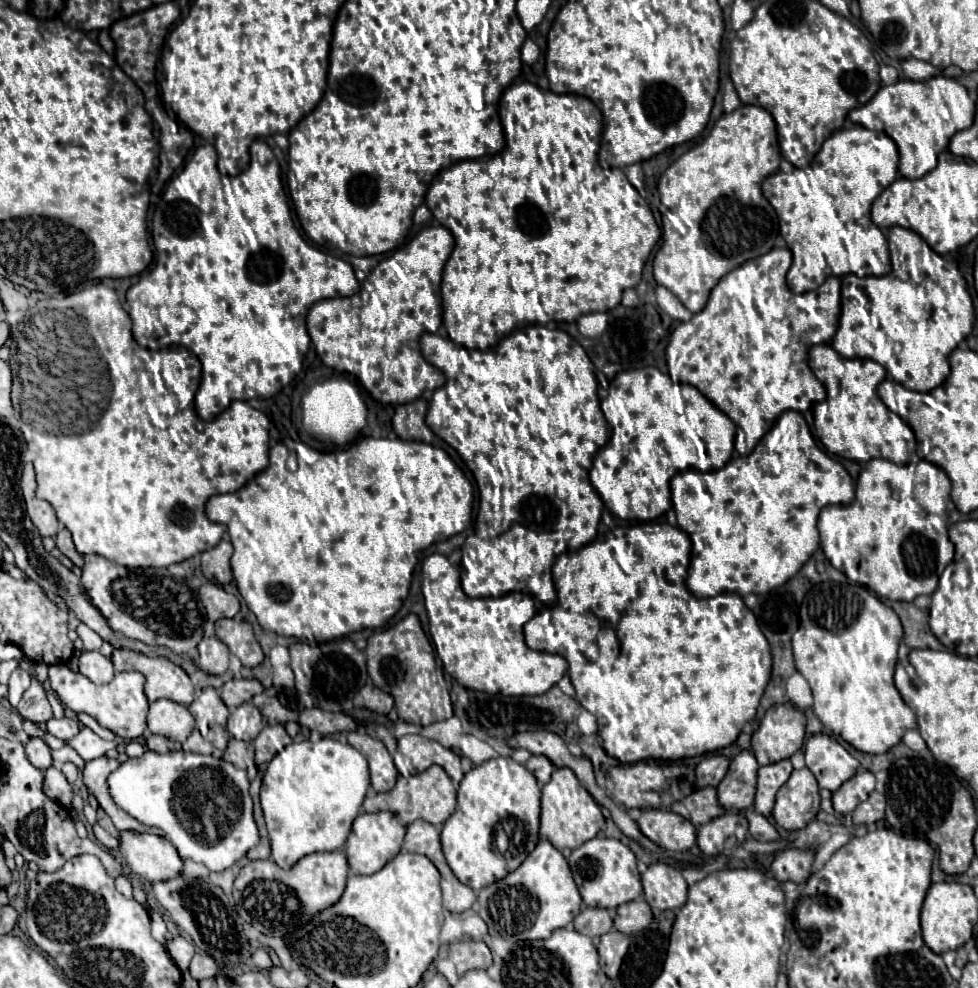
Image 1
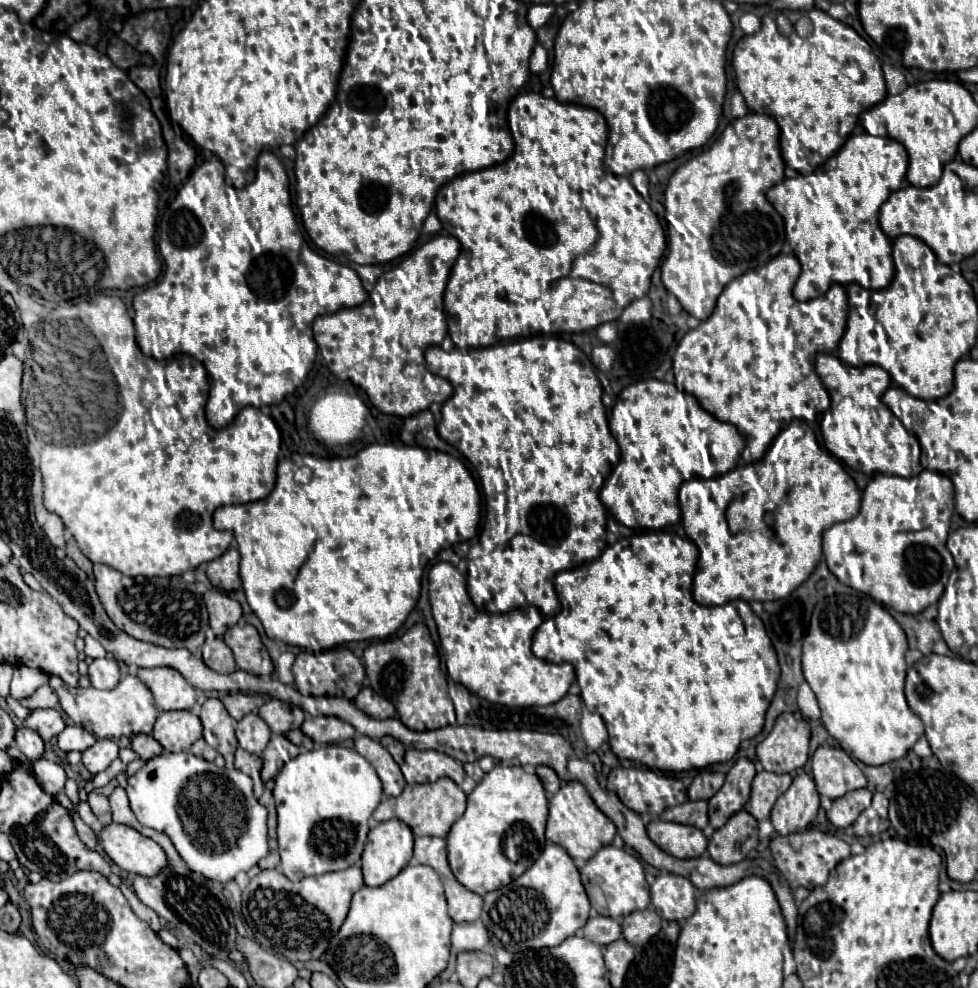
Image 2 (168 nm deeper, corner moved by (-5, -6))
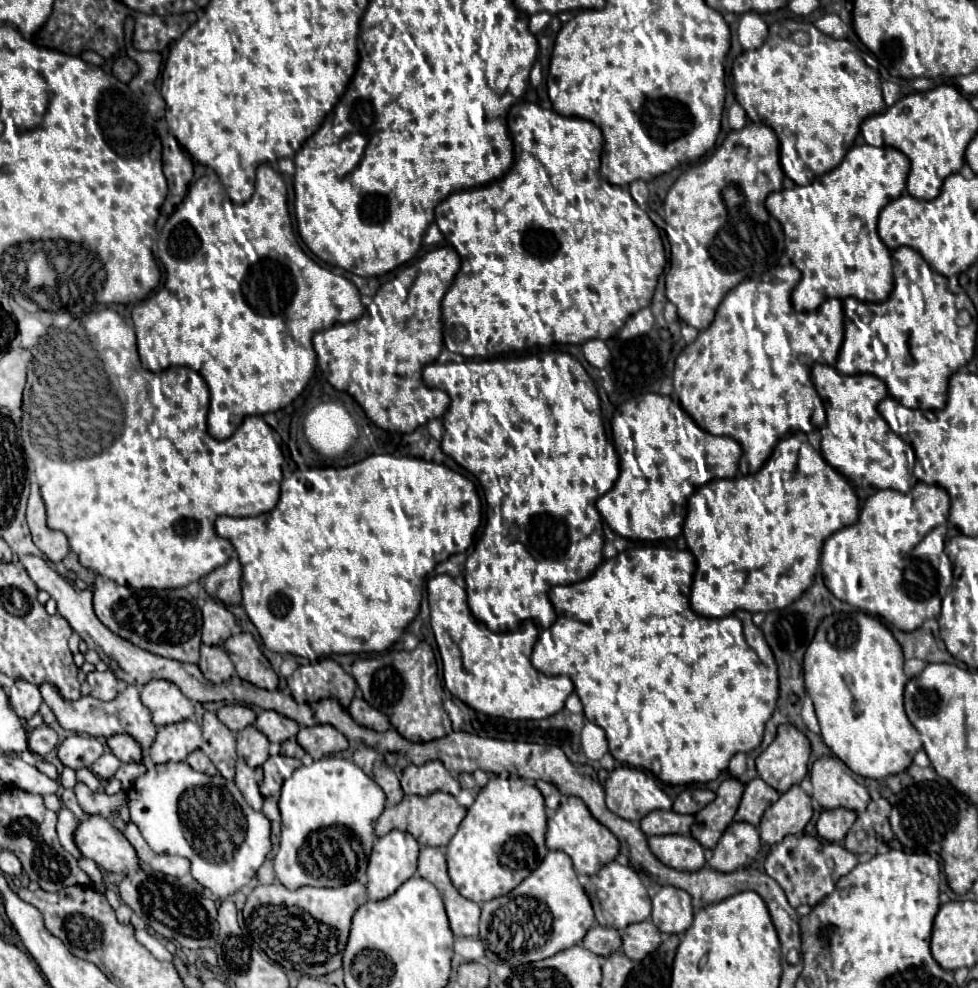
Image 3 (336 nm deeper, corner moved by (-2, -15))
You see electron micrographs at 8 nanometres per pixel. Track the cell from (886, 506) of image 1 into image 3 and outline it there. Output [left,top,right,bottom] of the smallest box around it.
[820,482,952,631]

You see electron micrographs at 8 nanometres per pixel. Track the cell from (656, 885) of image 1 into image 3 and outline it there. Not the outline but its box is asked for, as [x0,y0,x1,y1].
[652,887,692,935]

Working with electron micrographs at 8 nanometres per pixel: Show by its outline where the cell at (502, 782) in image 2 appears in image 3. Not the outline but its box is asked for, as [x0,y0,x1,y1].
[448,777,546,903]

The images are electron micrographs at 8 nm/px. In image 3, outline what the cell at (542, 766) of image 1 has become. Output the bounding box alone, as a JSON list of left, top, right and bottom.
[536,781,560,809]

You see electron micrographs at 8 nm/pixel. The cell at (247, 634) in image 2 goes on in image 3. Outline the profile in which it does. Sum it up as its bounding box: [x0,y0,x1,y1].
[224,633,278,691]

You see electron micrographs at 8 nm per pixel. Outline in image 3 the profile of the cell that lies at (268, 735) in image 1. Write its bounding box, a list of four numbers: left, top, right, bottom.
[260,755,302,797]

